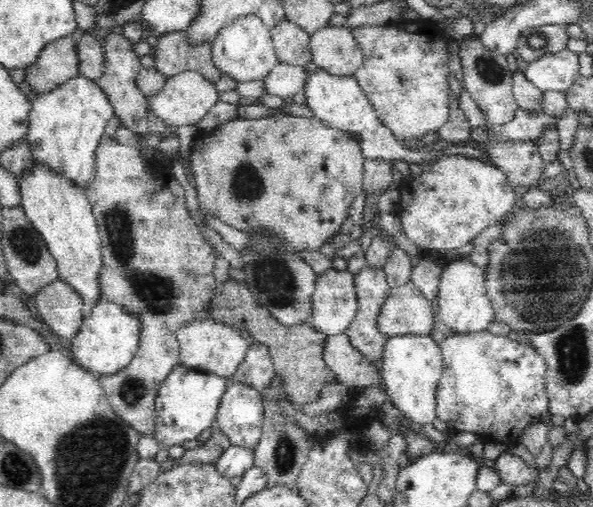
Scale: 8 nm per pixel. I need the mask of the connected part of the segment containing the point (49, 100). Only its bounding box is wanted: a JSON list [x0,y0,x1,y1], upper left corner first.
[27,77,114,191]

